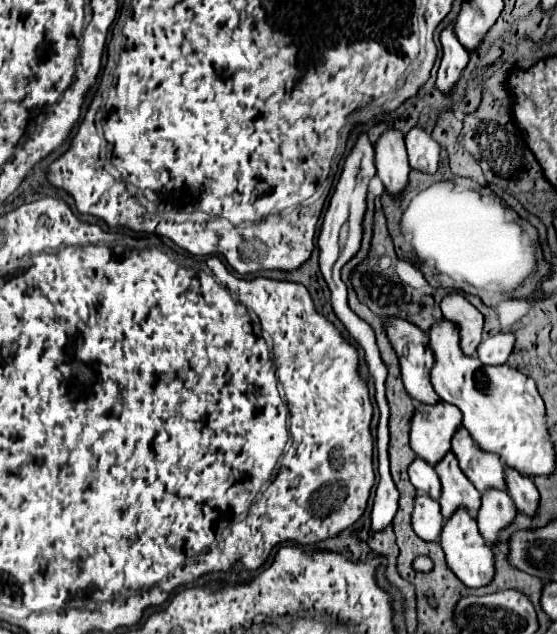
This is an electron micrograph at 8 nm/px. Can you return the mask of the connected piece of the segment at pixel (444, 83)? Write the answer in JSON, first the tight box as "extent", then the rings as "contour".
{"extent":[437,24,469,94],"contour":[[[449,24],[447,28],[441,30],[439,42],[441,42],[441,48],[443,48],[443,56],[441,56],[441,64],[439,64],[439,70],[437,70],[437,88],[441,92],[449,94],[451,86],[459,80],[461,70],[465,68],[465,64],[469,60],[469,52],[459,42],[453,24]]]}

